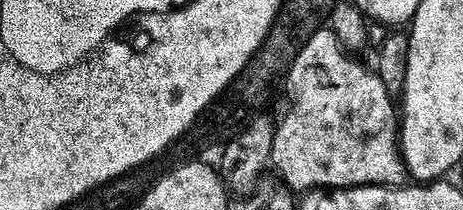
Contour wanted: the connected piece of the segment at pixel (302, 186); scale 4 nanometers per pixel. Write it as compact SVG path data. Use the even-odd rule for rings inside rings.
M321 28L317 32L313 32L313 36L309 36L309 40L297 52L297 56L293 60L293 64L289 69L287 69L285 81L282 83L282 86L284 85L282 93L284 94L285 98L295 98L295 100L293 100L293 104L297 104L297 106L293 108L293 112L291 112L289 116L285 116L287 120L285 120L285 124L282 124L283 128L281 128L281 132L275 132L275 134L277 135L277 142L273 142L273 148L271 149L270 165L272 167L276 166L280 174L283 176L283 179L281 179L282 185L292 192L310 192L313 190L342 190L344 186L401 186L408 181L409 175L407 173L407 166L403 162L401 151L398 146L397 106L396 103L395 106L393 103L391 103L391 100L393 100L393 94L387 90L385 84L382 82L382 80L379 79L378 74L374 69L372 69L370 65L369 67L367 67L365 63L358 62L358 60L355 59L354 56L351 54L354 53L349 52L348 47L343 46L342 43L339 42L337 36L334 35L334 32L330 28Z

